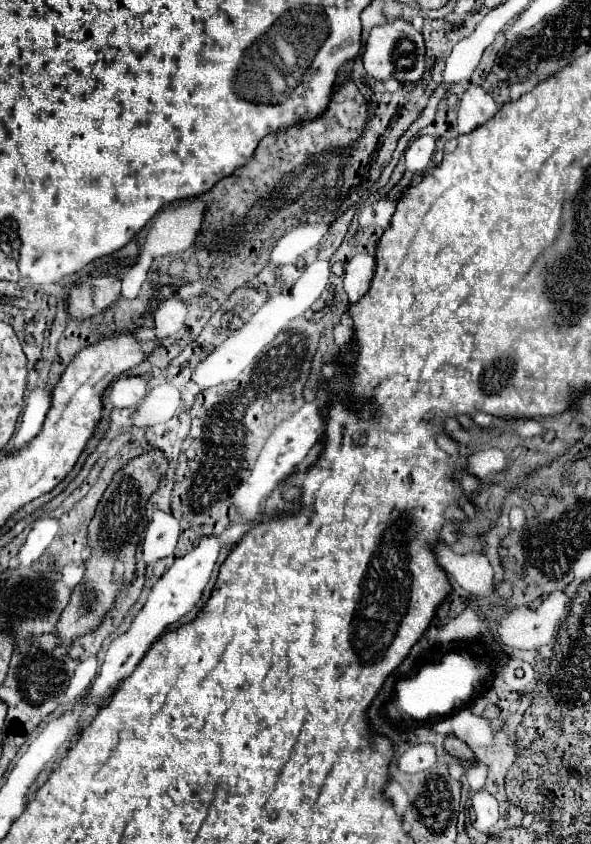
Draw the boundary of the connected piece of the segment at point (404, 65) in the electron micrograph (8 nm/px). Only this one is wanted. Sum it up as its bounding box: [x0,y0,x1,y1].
[363,19,425,83]

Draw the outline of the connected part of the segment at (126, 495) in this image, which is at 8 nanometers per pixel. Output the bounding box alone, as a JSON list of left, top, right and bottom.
[57,449,169,643]

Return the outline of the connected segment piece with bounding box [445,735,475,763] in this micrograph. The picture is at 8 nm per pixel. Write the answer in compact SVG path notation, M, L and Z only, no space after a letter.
M449 735L449 737L445 739L445 749L447 749L453 757L457 757L459 761L467 761L467 763L473 763L473 761L475 761L473 751L471 751L461 739L457 739L455 735Z

